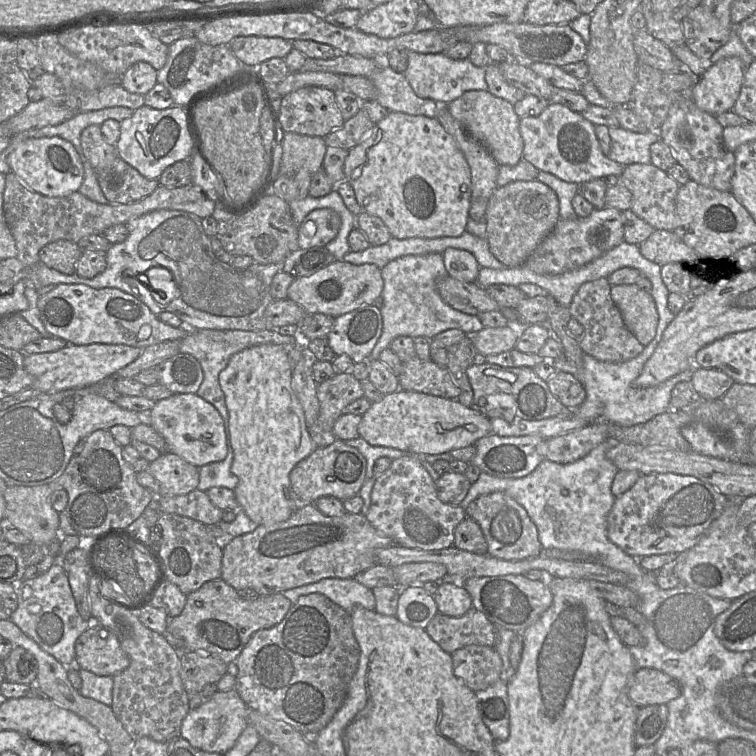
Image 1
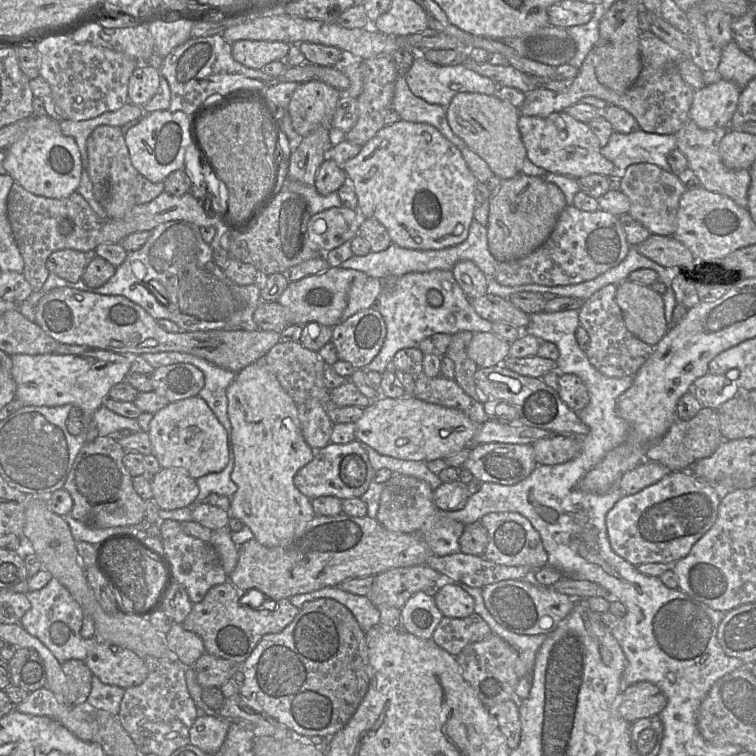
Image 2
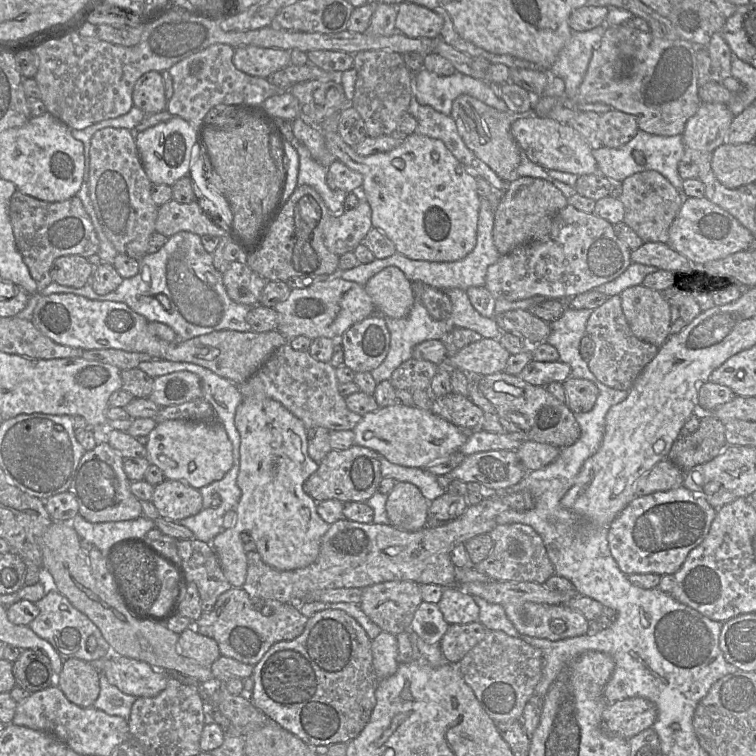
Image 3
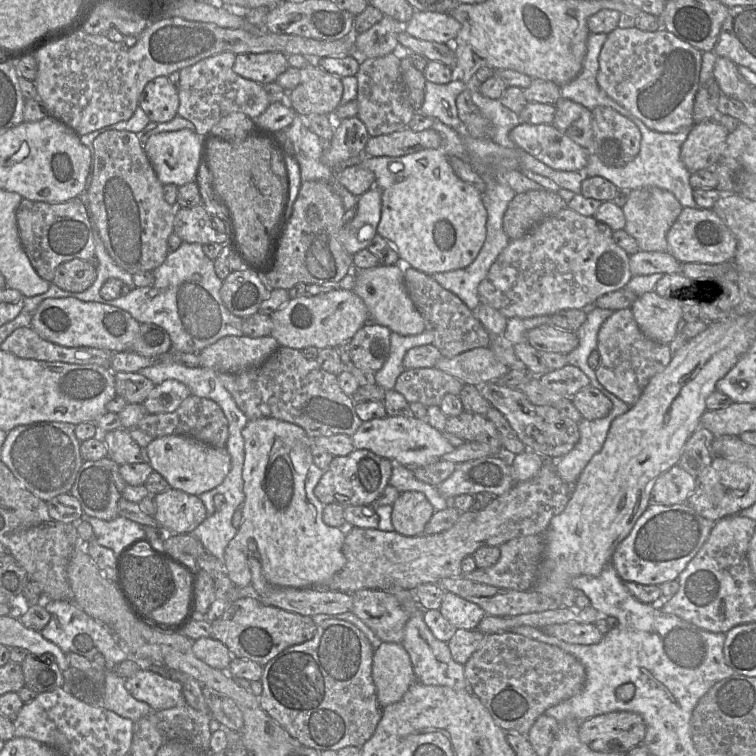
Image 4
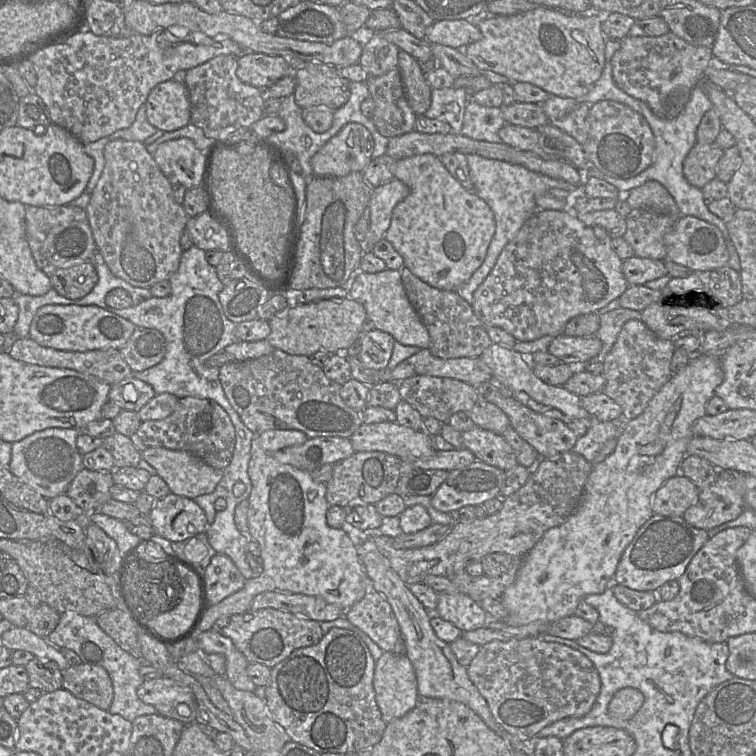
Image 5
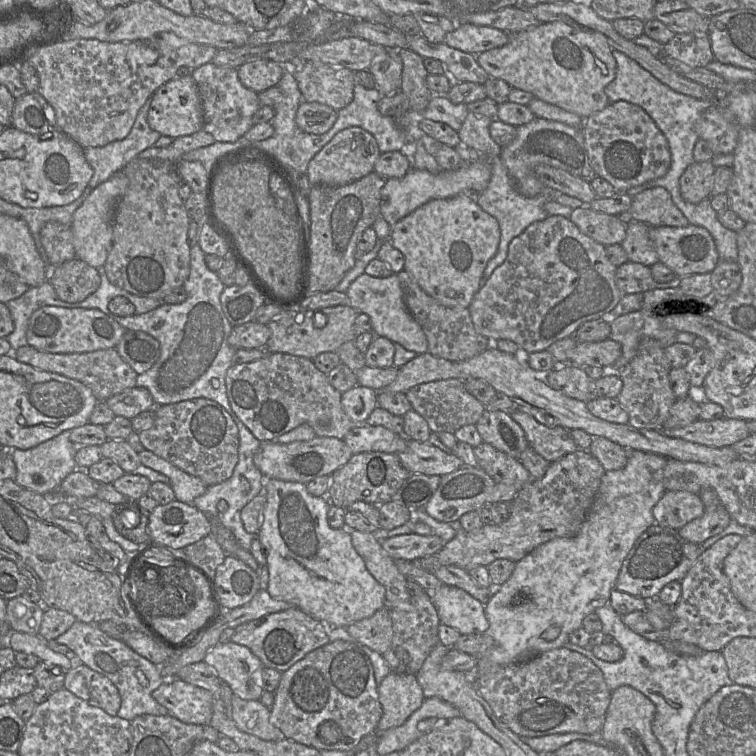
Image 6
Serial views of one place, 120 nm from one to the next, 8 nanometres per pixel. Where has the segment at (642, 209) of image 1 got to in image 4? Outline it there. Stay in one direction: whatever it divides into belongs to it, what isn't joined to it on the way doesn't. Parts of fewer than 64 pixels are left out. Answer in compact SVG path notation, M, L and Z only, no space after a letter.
M655 186L633 189L628 191L622 209L626 220L624 229L636 240L641 251L667 251L666 235L683 209L671 192Z

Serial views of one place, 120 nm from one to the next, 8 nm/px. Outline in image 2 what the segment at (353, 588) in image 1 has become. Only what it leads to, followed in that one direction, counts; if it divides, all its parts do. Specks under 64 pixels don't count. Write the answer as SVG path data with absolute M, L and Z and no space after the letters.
M338 586L325 587L305 594L297 594L290 597L289 600L300 609L305 602L318 598L331 598L345 605L353 613L360 627L365 632L381 624L380 613L368 596L352 594Z

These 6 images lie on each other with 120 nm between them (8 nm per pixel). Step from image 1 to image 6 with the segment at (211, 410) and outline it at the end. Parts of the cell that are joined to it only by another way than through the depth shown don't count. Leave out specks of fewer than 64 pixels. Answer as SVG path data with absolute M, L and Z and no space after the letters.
M144 449L138 455L142 465L165 475L169 479L169 485L176 500L190 504L207 490L208 486L199 478L175 467L151 451Z

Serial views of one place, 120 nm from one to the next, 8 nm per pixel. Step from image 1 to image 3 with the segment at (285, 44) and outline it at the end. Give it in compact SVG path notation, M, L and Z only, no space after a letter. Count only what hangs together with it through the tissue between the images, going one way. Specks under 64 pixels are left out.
M241 46L235 48L233 64L248 75L267 78L291 64L290 52L280 48Z

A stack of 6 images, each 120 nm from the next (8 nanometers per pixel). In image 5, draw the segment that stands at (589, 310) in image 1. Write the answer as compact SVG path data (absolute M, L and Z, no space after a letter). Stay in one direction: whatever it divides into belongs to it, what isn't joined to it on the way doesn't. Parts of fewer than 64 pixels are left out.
M636 319L627 321L602 363L605 378L604 394L613 399L622 409L624 421L638 417L651 399L670 379L671 358L675 350L672 340L661 339Z

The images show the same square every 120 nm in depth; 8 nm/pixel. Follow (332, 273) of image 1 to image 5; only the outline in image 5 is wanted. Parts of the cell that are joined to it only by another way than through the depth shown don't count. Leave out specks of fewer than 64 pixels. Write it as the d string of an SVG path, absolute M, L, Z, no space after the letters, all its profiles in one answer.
M348 297L291 305L268 320L271 332L266 340L275 349L292 355L310 356L318 351L344 353L360 335L366 317L364 306Z

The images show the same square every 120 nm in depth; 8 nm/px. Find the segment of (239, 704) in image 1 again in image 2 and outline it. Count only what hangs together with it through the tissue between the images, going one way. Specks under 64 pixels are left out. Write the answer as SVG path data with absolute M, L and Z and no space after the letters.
M199 715L189 731L190 743L208 754L217 754L228 735L232 720L221 715Z

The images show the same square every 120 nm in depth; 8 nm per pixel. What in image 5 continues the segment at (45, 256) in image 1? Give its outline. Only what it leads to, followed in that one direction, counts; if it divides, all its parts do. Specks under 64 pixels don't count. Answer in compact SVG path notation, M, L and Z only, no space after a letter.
M85 261L57 269L51 275L52 287L69 299L86 296L98 282L98 273L92 261Z

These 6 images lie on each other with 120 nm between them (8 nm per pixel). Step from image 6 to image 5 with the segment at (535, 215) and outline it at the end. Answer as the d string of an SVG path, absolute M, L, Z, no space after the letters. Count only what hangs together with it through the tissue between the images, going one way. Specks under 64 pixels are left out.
M476 154L466 155L470 175L474 183L473 192L490 207L494 214L496 229L489 244L485 259L481 266L473 273L470 279L457 288L456 292L470 305L473 302L474 292L483 283L495 266L503 248L516 236L523 224L539 211L537 199L549 193L551 188L560 188L571 195L583 193L582 186L574 186L564 180L551 178L527 168L505 161L489 159Z

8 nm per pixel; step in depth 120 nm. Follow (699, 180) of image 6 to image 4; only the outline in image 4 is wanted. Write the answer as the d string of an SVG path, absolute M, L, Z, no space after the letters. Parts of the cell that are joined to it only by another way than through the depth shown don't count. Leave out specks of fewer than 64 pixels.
M715 120L694 124L681 147L681 160L688 171L713 169L721 159L728 134Z

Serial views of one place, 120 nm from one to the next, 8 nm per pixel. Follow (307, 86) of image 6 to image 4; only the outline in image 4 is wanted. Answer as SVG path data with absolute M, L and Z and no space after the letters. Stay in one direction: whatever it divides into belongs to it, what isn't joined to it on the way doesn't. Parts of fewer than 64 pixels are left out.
M314 60L301 69L301 83L287 93L286 101L293 108L296 114L302 117L309 115L333 115L340 104L343 94L342 77L332 75L322 69Z

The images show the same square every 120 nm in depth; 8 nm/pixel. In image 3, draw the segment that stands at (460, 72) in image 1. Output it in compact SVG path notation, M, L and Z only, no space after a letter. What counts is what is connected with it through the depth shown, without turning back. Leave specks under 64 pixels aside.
M422 68L413 76L413 95L418 103L448 116L453 101L460 95L469 95L498 111L509 112L499 97L498 87L460 72L439 76Z

